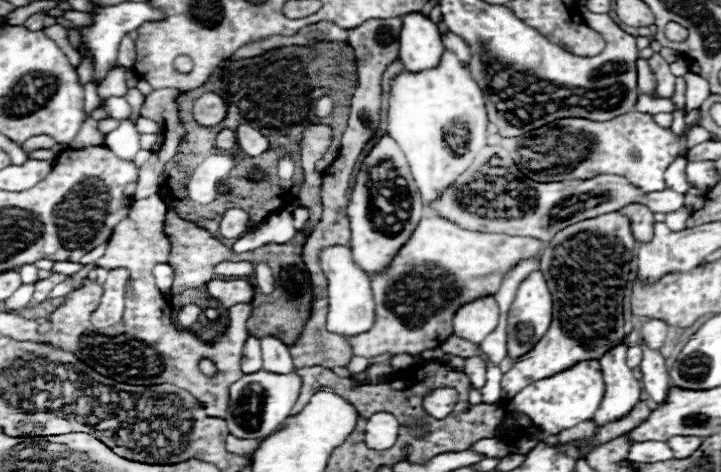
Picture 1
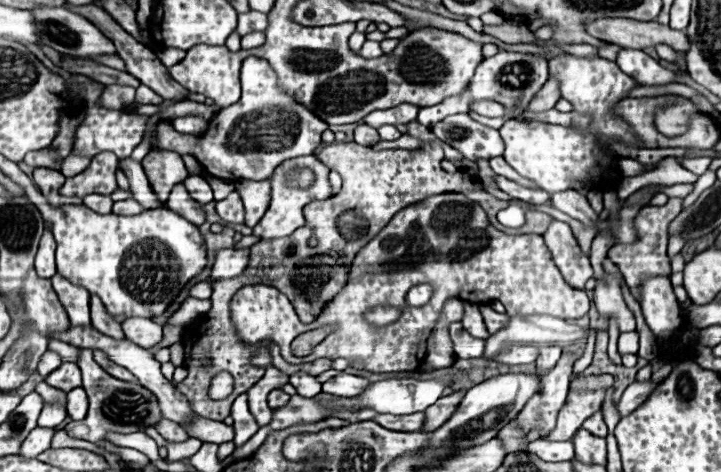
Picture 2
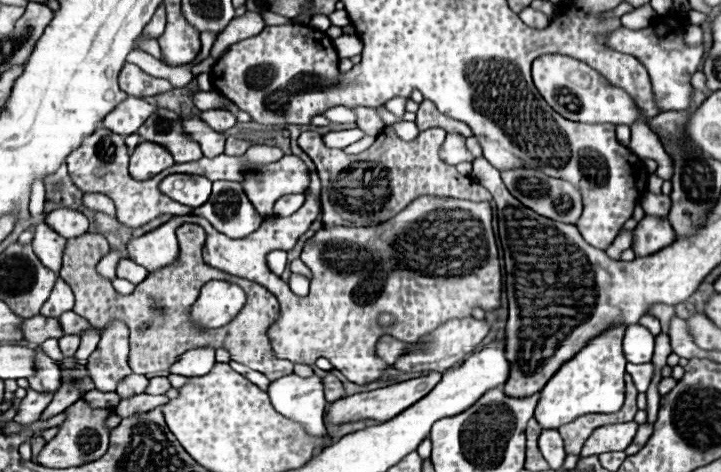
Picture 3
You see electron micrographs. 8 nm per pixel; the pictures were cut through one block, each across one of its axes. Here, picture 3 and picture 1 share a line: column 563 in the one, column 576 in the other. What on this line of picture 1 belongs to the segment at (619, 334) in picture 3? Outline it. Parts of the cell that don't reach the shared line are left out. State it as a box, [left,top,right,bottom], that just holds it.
[506,360,604,436]

